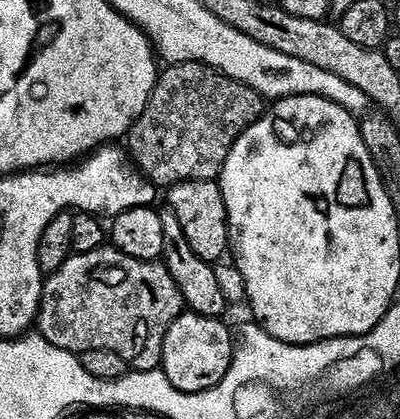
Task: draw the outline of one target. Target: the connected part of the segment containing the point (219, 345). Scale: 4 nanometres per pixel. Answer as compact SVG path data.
M184 314L175 319L173 326L169 326L169 334L165 334L161 370L178 392L208 392L225 378L237 348L234 343L231 345L231 332L223 323L222 319L210 320L204 316Z

